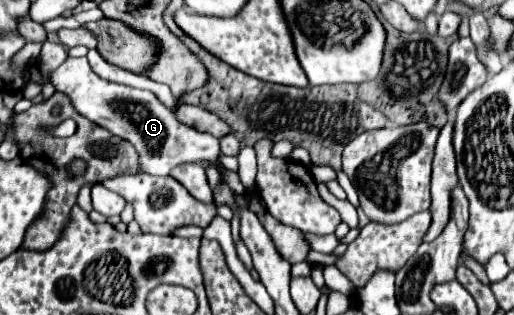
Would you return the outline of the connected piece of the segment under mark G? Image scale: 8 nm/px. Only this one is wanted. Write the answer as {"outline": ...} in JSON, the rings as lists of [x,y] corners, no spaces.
{"outline":[[[68,57],[60,65],[60,69],[50,75],[50,81],[54,83],[56,91],[62,91],[70,97],[72,105],[80,115],[130,141],[136,147],[136,151],[140,153],[140,173],[168,175],[176,165],[186,161],[218,161],[220,141],[214,135],[200,133],[180,123],[174,113],[156,99],[154,93],[98,77],[90,69],[86,57]]]}

